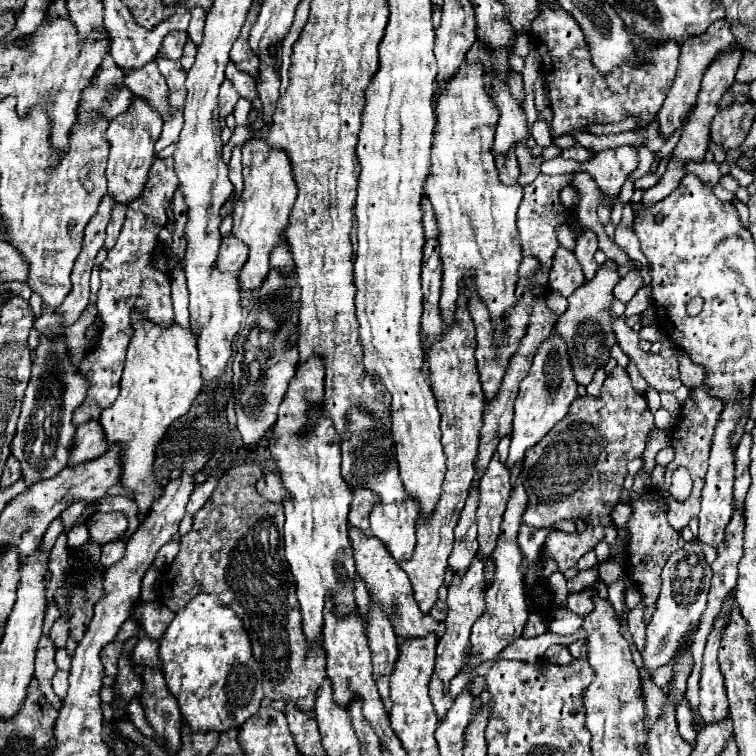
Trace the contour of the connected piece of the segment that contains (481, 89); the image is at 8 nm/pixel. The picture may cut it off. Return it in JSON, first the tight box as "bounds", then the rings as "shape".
{"bounds":[424,60,522,322],"shape":[[[464,60],[458,70],[446,78],[446,86],[436,90],[434,114],[436,114],[436,130],[432,140],[432,160],[430,172],[424,182],[424,192],[430,198],[440,230],[440,256],[444,264],[442,278],[442,298],[440,312],[442,322],[452,322],[452,314],[456,312],[456,300],[460,292],[460,284],[468,284],[468,276],[476,274],[476,290],[484,304],[492,314],[492,322],[502,322],[508,310],[516,304],[516,282],[518,282],[518,266],[522,262],[522,244],[516,228],[516,210],[522,202],[522,186],[504,186],[498,178],[498,170],[494,166],[494,156],[490,152],[494,140],[494,128],[498,122],[498,108],[492,96],[486,92],[484,84],[484,66],[480,62]]]}

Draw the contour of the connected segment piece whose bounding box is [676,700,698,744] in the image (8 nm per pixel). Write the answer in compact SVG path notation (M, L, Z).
M684 700L680 706L676 706L676 720L678 720L678 730L682 734L684 740L688 740L690 744L696 742L696 732L694 732L694 726L692 726L692 710L688 706L688 702Z

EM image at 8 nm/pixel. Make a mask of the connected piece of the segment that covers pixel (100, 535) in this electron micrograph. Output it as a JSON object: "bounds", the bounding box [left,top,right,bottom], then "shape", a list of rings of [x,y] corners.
{"bounds":[86,512,128,544],"shape":[[[96,512],[90,516],[90,520],[86,522],[88,532],[90,532],[90,540],[98,542],[98,544],[106,544],[106,542],[114,542],[126,536],[128,530],[128,522],[124,522],[126,516],[122,512]]]}

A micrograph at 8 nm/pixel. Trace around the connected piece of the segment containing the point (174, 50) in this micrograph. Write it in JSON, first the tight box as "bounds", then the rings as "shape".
{"bounds":[162,32,188,60],"shape":[[[176,32],[176,34],[168,34],[162,42],[162,54],[168,56],[170,60],[178,60],[182,56],[182,50],[186,46],[186,40],[188,40],[188,34],[186,32]]]}

